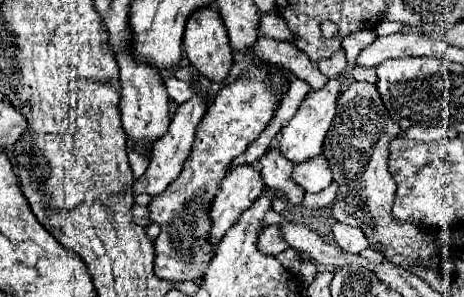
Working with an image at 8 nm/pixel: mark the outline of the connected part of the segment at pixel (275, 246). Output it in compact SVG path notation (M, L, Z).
M281 224L269 226L261 232L261 236L259 236L259 250L261 252L277 256L279 252L283 252L287 248L291 248L291 246L289 246L289 242L285 242L285 238L281 238Z

